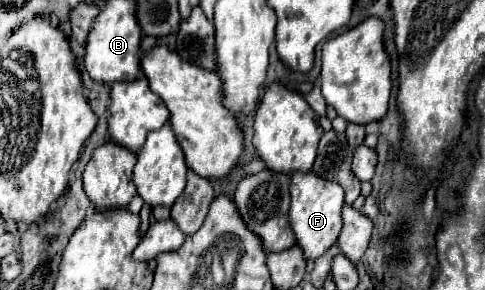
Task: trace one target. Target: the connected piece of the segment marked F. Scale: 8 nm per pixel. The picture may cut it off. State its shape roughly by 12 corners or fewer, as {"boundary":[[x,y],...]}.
{"boundary":[[314,172],[290,176],[288,222],[306,260],[338,240],[344,190]]}

